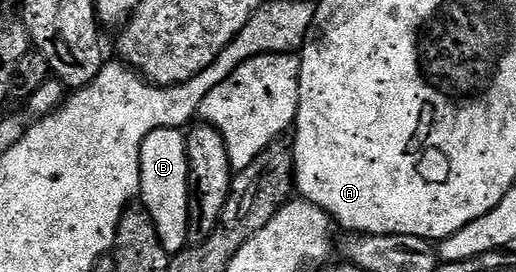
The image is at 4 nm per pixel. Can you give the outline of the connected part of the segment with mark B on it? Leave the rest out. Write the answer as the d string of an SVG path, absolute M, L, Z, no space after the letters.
M157 128L140 146L140 204L152 218L164 250L171 254L183 252L192 240L192 177L186 137L181 128Z

